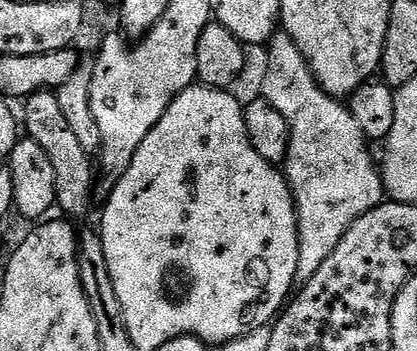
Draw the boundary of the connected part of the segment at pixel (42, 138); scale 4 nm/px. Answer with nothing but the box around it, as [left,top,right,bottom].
[24,90,96,218]

